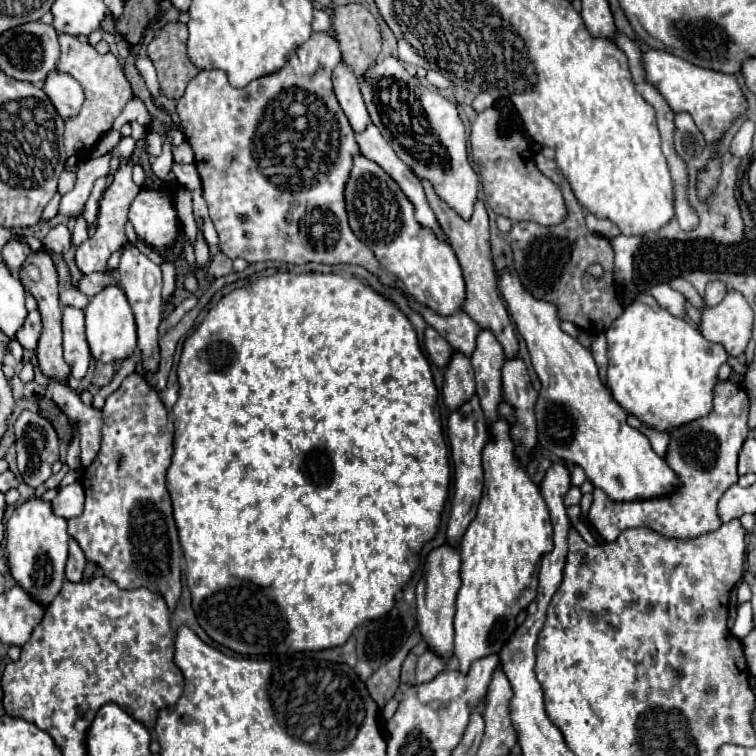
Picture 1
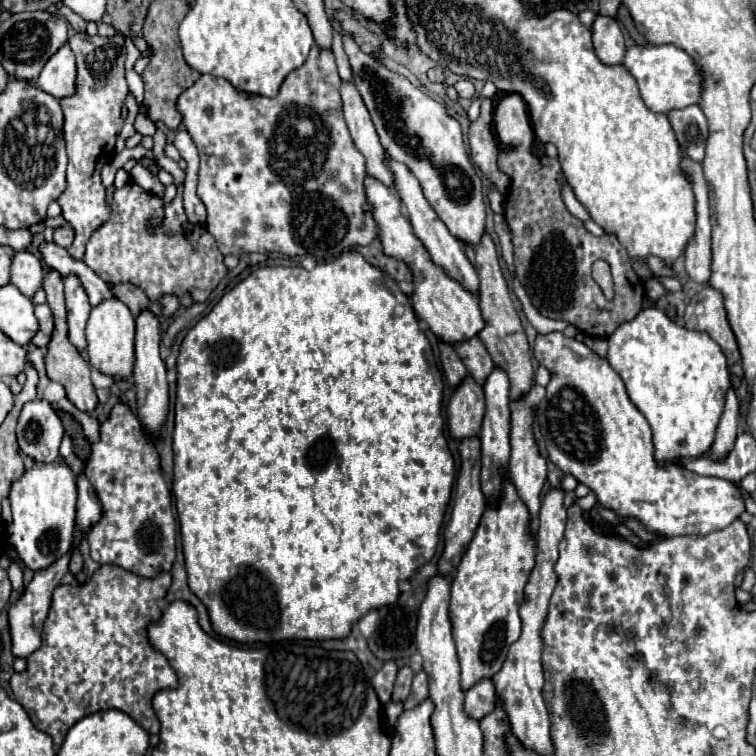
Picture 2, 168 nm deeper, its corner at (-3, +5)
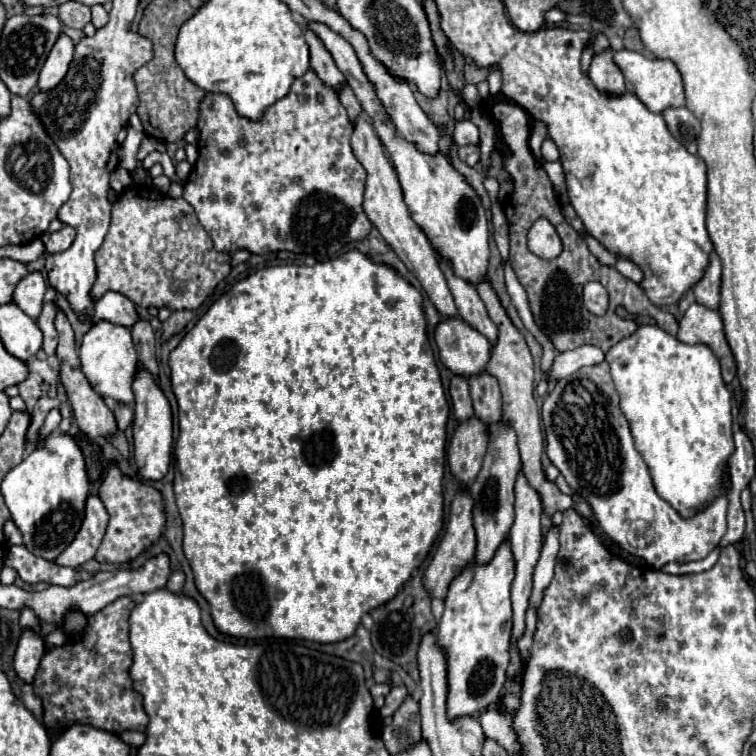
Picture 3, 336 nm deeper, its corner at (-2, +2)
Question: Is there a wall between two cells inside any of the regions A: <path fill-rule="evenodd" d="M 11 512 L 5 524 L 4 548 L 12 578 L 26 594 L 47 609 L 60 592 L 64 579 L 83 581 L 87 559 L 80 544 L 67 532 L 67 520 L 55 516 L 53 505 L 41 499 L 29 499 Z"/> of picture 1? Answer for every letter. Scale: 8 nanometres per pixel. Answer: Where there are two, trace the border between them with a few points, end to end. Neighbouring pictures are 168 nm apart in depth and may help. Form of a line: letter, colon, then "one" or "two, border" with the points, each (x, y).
A: two, border (71, 539), (68, 542), (68, 552), (64, 566), (65, 578)

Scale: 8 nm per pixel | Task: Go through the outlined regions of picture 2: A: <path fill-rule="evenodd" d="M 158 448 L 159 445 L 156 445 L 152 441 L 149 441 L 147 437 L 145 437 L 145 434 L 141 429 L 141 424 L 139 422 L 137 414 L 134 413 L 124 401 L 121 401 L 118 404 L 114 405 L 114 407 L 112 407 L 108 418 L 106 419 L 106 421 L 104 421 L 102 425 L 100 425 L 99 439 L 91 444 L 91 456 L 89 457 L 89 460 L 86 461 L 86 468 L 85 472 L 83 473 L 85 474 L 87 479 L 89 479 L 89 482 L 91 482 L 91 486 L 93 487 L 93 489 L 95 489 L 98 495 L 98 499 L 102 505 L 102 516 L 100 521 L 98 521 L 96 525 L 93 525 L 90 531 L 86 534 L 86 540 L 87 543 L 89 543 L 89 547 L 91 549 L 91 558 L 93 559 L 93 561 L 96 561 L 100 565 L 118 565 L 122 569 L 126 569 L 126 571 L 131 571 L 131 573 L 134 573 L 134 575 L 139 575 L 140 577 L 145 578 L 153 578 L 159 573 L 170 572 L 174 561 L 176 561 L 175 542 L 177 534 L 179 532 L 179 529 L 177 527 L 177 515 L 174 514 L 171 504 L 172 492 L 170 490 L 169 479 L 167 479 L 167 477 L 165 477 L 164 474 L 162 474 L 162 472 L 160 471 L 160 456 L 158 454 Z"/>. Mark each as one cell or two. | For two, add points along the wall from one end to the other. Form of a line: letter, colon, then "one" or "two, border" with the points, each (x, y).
A: one

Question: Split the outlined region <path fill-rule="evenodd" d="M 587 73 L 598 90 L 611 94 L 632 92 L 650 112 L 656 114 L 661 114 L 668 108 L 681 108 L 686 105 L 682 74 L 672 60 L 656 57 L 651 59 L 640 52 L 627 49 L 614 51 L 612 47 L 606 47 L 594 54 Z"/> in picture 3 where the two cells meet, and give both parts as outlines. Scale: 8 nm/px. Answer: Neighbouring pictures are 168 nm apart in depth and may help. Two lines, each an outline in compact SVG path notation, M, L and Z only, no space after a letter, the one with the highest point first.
M606 47L594 54L587 73L598 90L611 94L623 94L626 91L625 78L613 59L614 54L612 47Z
M627 49L615 51L613 59L623 72L626 91L636 94L650 112L661 114L668 108L685 107L686 100L682 74L680 74L680 70L672 60L656 57L651 59L640 54L640 52Z

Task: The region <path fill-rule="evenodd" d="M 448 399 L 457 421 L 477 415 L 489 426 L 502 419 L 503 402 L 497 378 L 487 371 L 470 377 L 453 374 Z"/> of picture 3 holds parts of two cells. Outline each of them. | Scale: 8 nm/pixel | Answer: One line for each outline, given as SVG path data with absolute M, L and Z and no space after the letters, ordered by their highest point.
M487 371L467 377L474 415L489 426L502 419L503 402L497 378Z
M453 374L450 378L449 388L450 393L448 399L453 408L455 419L461 421L474 415L467 377L464 377L464 375Z

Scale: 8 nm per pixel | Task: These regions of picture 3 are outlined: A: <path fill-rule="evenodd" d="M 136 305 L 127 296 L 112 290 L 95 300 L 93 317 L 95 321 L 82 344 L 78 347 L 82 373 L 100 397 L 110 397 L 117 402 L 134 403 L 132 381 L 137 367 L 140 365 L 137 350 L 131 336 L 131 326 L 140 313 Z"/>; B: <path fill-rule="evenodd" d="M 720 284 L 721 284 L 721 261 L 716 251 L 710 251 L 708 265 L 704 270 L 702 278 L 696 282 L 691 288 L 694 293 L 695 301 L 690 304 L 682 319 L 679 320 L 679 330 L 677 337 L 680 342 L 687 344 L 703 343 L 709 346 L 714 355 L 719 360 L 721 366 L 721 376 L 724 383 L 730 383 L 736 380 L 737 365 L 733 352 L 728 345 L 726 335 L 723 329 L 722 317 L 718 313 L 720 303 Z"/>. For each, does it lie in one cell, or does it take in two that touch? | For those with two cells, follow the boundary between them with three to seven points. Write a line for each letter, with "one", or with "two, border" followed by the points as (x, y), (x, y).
A: two, border (95, 321), (105, 319), (120, 323), (130, 329)
B: two, border (695, 301), (697, 300), (717, 310)

